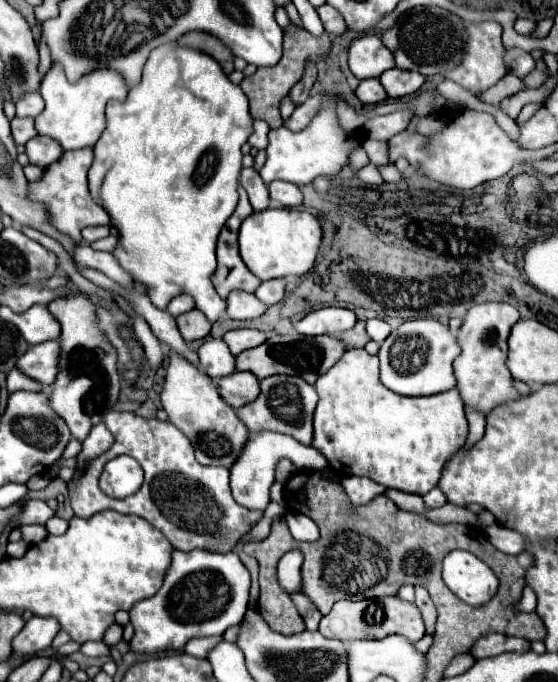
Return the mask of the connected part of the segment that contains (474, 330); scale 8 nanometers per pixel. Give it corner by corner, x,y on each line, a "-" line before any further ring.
481,303
473,305
459,329
459,345
461,355
453,361
455,377
457,377
457,389
465,401
465,405
479,409
481,413
489,413
493,407
507,403
519,393
511,385
511,373
505,369
505,357
499,355
499,351
507,349
507,337
511,327
521,319
519,311
509,303

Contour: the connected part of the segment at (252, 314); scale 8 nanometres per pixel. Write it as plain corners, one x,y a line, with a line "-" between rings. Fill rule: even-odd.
231,291
227,297
227,315
231,319
257,319
263,311
265,305
253,293

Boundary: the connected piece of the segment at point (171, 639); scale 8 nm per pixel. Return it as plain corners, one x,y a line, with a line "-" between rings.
175,549
161,589
153,597
135,603
129,611
129,619
135,629
129,641
129,651
147,655
161,651
183,651
189,639
223,635
229,627
241,623
247,611
249,585
249,571
233,551
213,553
193,549
185,553

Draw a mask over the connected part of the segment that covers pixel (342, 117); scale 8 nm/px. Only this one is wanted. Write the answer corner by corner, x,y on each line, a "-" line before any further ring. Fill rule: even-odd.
335,101
335,113
337,113
337,119
339,119
339,125
345,129
345,131
355,131
355,129
361,129
363,123
367,121
367,117
363,115
357,115
345,101

